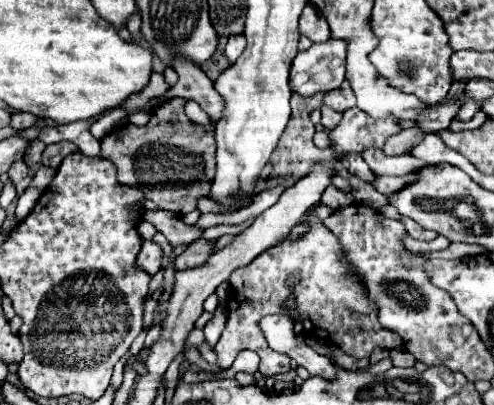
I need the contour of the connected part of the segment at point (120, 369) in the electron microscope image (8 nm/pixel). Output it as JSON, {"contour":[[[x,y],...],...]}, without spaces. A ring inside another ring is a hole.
{"contour":[[[127,351],[126,354],[118,361],[118,363],[114,367],[114,372],[111,378],[110,384],[116,389],[119,389],[120,385],[123,382],[123,372],[124,372],[124,365],[127,363],[128,359],[130,358],[130,351]]]}

